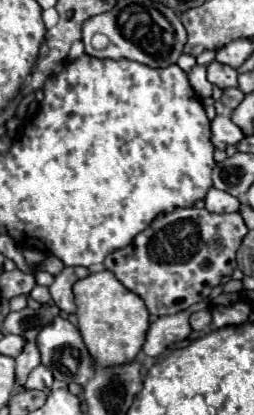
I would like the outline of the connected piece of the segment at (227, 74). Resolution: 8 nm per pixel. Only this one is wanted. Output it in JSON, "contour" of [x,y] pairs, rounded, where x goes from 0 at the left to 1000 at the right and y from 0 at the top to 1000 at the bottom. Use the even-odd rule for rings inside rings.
{"contour":[[[831,149],[815,154],[815,193],[862,212],[909,212],[933,207],[933,173],[894,154]]]}

